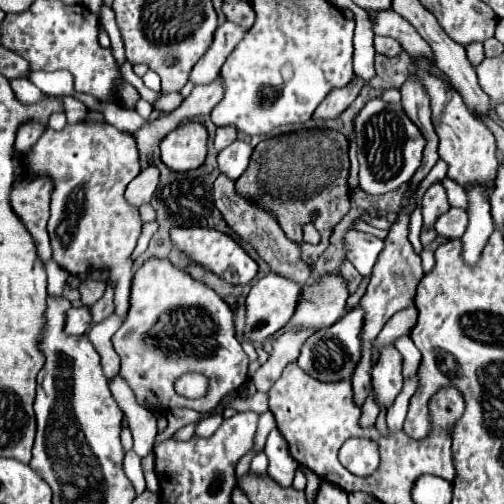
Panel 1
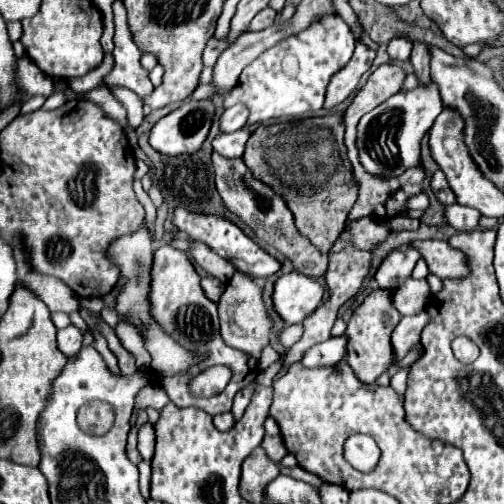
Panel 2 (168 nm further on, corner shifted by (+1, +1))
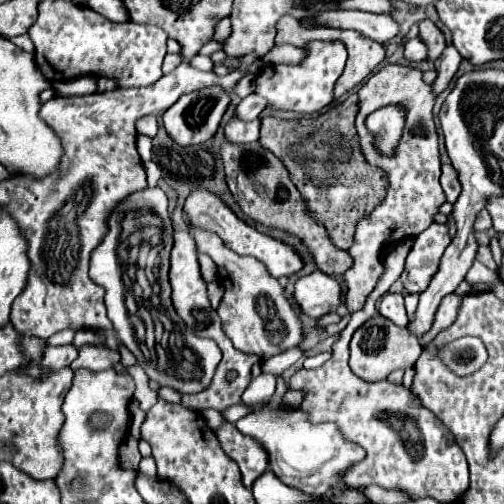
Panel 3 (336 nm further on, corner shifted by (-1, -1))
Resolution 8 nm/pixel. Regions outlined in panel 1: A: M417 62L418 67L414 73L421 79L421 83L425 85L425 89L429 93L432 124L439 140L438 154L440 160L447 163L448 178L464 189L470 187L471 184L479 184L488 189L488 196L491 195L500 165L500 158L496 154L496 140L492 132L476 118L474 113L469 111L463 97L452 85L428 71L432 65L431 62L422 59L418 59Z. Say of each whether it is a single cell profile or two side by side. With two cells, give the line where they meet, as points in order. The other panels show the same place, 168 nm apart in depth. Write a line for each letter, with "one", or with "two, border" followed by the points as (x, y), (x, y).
A: one

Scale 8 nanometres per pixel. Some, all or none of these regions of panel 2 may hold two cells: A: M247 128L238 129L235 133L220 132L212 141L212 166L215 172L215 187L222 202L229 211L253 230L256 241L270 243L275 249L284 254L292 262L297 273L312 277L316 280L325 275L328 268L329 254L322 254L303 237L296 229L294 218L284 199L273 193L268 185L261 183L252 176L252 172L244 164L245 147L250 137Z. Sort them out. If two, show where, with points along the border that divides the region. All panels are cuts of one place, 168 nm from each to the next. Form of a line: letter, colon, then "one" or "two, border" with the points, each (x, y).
A: two, border (213, 151), (216, 150), (228, 159), (242, 159)

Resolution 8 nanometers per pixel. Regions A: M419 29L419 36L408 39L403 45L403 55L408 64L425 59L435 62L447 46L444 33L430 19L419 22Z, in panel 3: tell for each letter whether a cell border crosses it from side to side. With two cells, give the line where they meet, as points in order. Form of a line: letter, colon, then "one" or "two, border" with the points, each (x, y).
A: two, border (419, 36), (427, 47), (427, 58)

